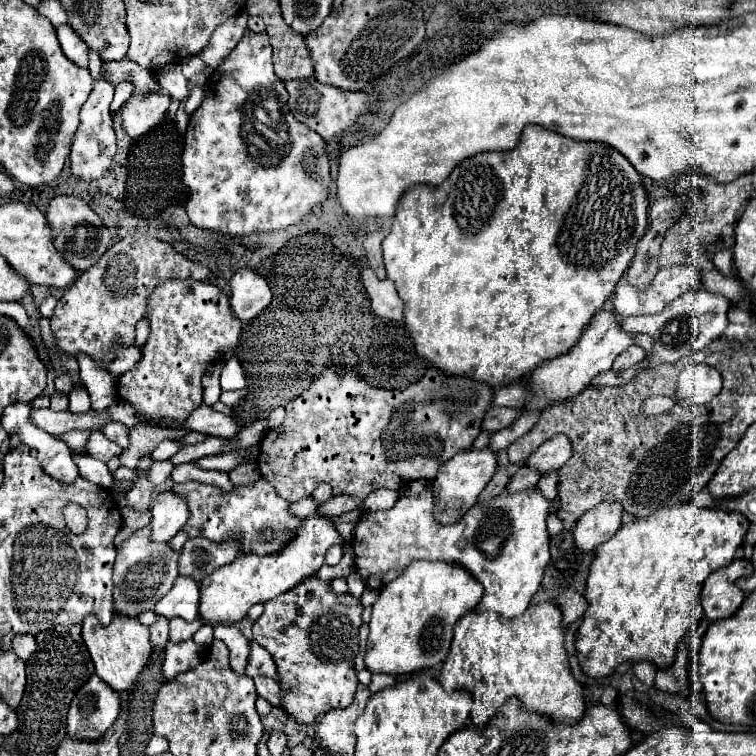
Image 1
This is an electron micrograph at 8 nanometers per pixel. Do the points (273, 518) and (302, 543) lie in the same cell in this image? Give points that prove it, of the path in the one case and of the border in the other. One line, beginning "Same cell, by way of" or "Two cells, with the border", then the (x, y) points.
Two cells, with the border (241, 552), (255, 553), (260, 555), (279, 553), (279, 550), (282, 550), (283, 546), (286, 546), (294, 538), (294, 535), (300, 528), (302, 521)

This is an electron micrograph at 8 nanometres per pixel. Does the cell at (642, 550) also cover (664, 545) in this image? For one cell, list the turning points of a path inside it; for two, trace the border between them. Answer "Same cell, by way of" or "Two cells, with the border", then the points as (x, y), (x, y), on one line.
Same cell, by way of (653, 550)

